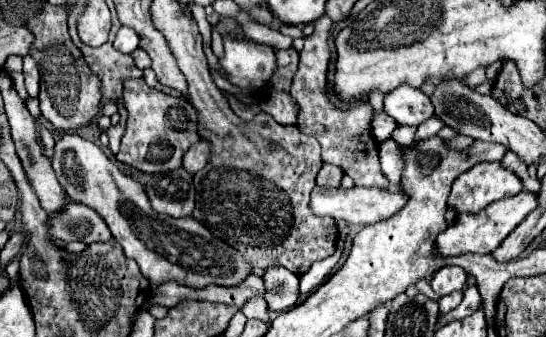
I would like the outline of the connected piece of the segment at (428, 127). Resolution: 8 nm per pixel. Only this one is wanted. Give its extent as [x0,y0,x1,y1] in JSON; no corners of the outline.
[414,117,444,141]

